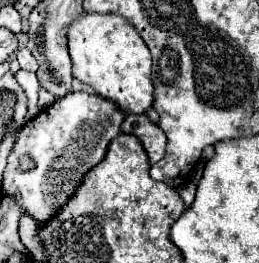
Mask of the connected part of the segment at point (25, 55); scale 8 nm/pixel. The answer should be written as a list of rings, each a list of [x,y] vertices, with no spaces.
[[[20,48],[20,50],[16,52],[16,60],[20,62],[20,68],[22,68],[22,70],[36,72],[36,68],[38,68],[38,64],[34,62],[34,58],[32,58],[32,54],[30,54],[28,48]]]

